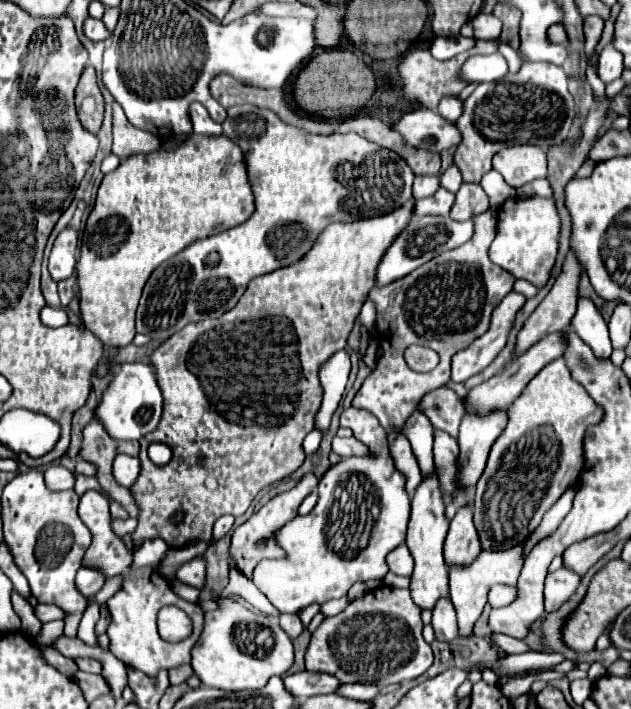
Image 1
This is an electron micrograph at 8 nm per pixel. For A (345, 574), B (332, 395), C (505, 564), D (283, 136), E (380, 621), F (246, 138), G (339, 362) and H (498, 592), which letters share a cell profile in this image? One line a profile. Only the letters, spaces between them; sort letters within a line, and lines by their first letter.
A
B G
C
D F
E
H

